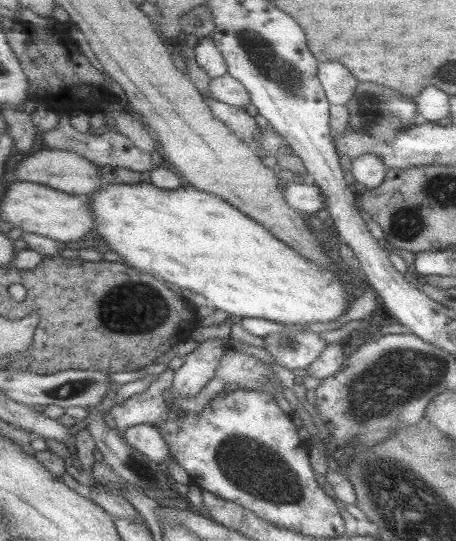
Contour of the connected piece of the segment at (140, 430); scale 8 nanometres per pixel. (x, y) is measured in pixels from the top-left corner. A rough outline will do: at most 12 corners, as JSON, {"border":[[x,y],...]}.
{"border":[[156,425],[126,430],[133,448],[155,463],[165,464],[171,449]]}

